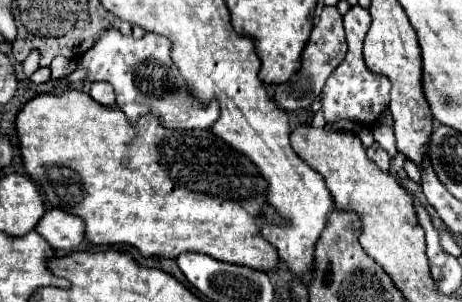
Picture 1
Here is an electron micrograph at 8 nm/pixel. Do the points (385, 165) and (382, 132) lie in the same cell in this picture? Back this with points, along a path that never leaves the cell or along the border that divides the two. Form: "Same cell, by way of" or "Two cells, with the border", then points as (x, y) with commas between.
Two cells, with the border (373, 141), (379, 143), (379, 145), (382, 145), (388, 151), (390, 158), (392, 158)

